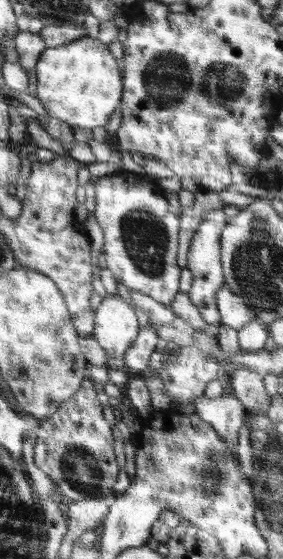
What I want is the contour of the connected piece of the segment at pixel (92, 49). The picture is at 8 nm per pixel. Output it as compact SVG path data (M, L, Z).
M83 35L63 46L45 50L32 72L37 79L37 98L49 115L71 127L85 128L88 132L109 122L109 116L121 100L121 74L115 58L99 39Z

